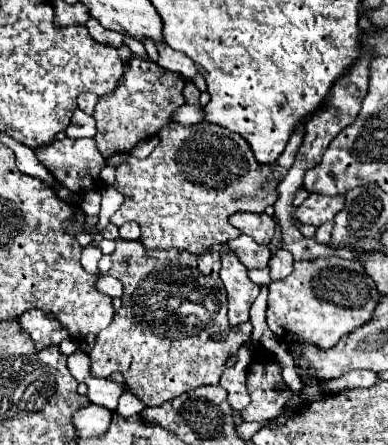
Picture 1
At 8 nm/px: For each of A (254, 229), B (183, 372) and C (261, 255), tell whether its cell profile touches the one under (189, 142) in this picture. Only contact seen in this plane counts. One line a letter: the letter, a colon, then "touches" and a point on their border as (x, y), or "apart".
A: touches (244, 212)
B: touches (169, 249)
C: touches (233, 239)

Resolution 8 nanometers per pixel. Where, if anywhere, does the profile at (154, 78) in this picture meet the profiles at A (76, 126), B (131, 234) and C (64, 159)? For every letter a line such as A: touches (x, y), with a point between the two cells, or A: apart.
A: touches (95, 125)
B: apart
C: touches (97, 148)

